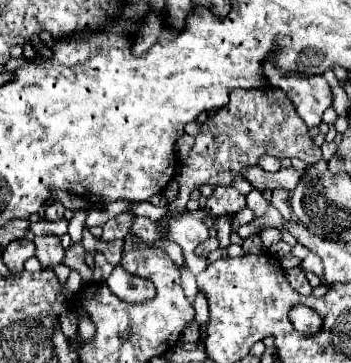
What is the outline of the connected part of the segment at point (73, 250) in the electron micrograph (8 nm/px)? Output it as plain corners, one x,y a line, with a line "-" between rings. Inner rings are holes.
77,242
77,244
73,244
67,252
65,252
65,258
63,258
63,264
65,266
69,266
71,270
77,270
79,274
81,274
81,278
83,280
91,280
91,270
85,266
85,248

